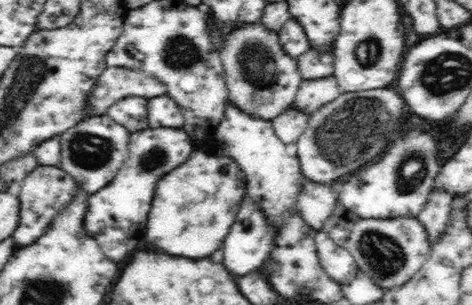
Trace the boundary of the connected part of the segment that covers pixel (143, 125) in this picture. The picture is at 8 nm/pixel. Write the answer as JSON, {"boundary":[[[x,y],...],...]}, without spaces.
{"boundary":[[[129,96],[125,100],[119,100],[106,110],[106,114],[117,124],[127,128],[130,133],[148,128],[147,100],[145,98]]]}

